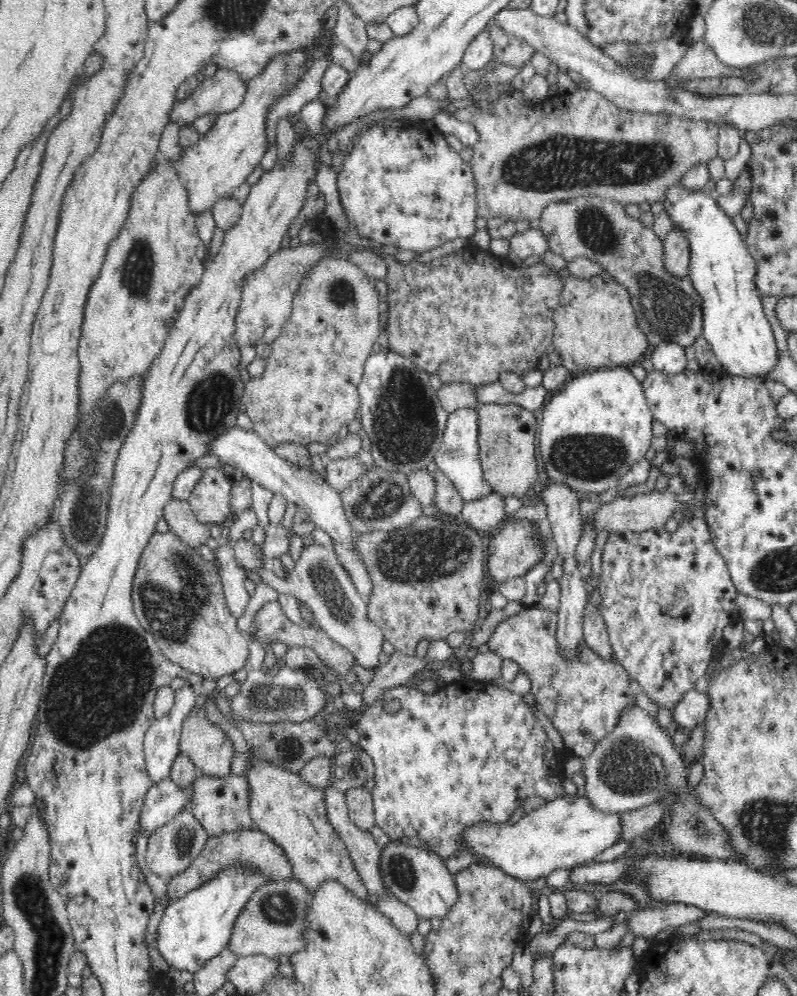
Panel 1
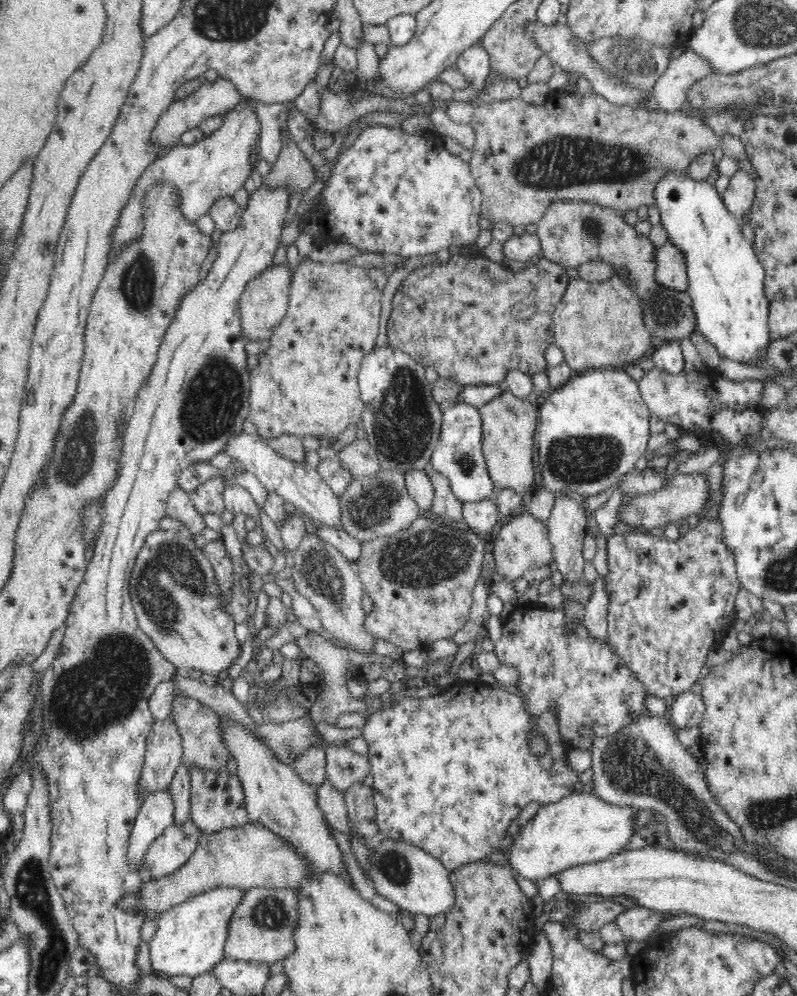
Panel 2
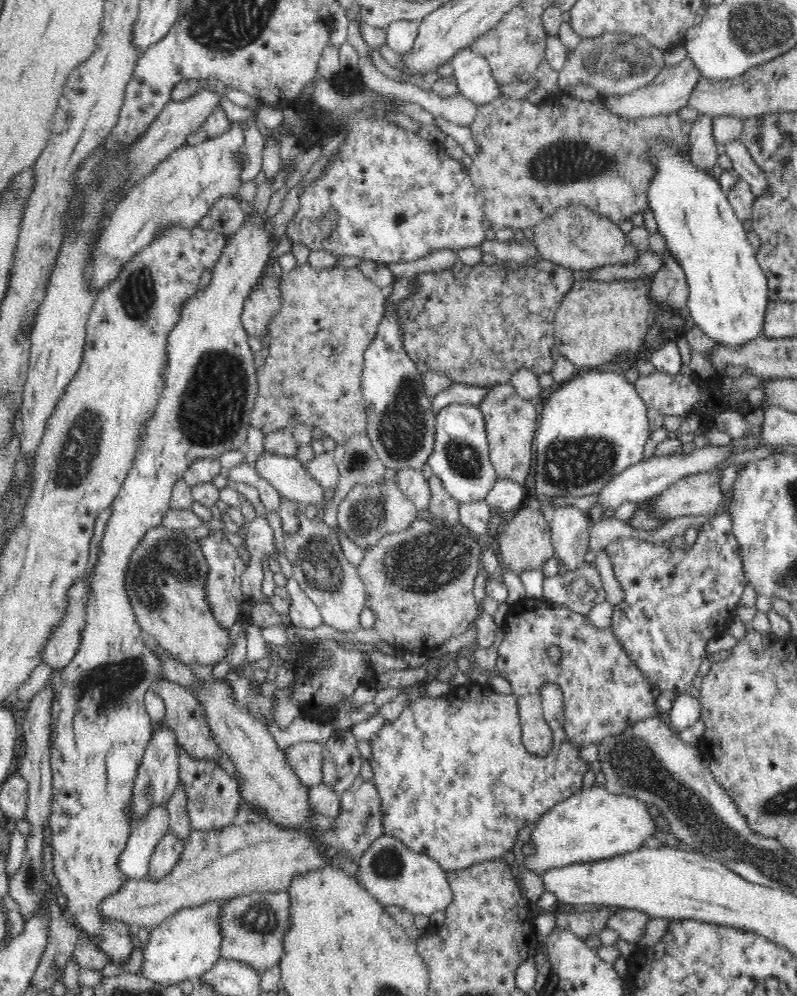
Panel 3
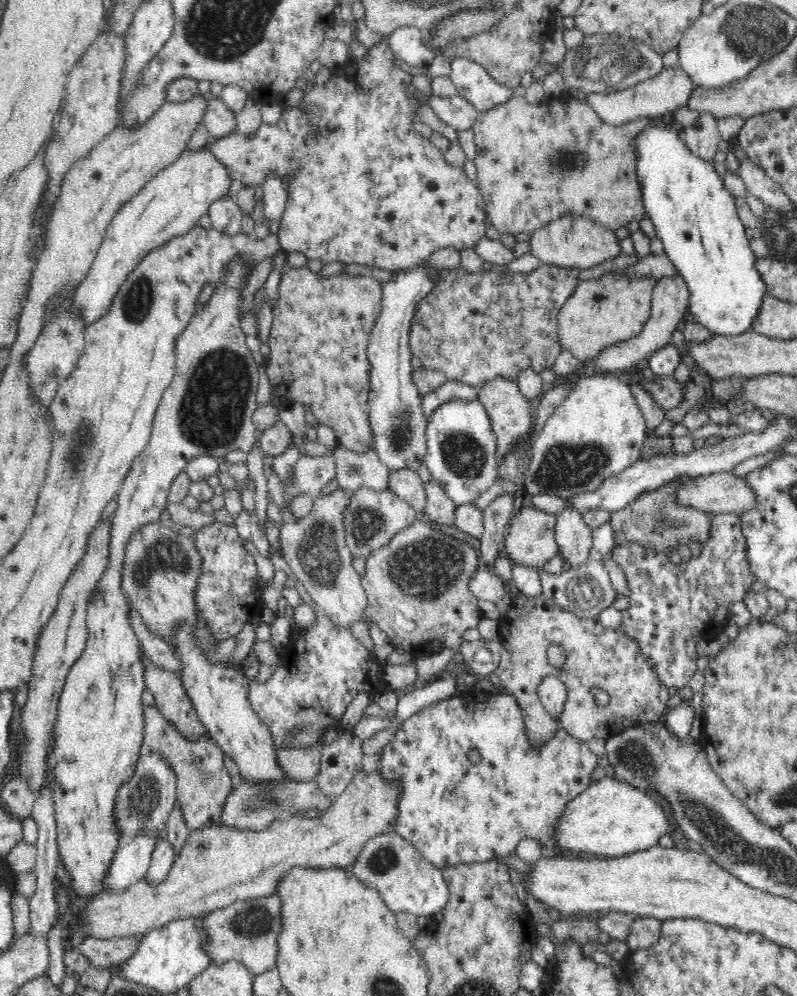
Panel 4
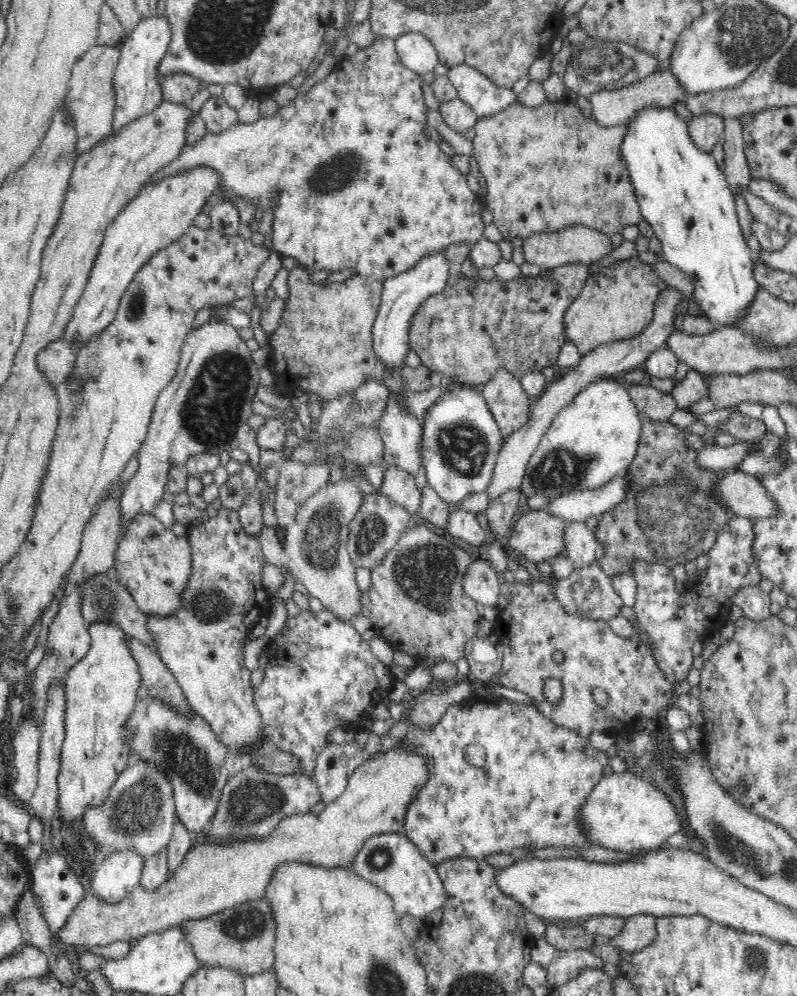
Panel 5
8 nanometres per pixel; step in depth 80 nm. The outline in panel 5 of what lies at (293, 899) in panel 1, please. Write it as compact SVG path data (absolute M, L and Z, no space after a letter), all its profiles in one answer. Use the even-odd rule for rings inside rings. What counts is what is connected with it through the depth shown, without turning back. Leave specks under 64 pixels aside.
M264 898L234 905L209 917L184 920L179 926L184 930L184 940L199 958L200 968L222 967L246 976L270 970L275 964L276 923Z

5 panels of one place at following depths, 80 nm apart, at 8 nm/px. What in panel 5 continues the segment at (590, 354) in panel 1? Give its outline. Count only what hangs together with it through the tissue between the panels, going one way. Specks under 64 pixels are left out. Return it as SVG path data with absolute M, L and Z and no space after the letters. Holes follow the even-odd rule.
M639 256L613 263L603 262L591 273L585 287L565 310L565 336L582 355L613 341L639 336L651 323L656 297L664 288L665 281Z

